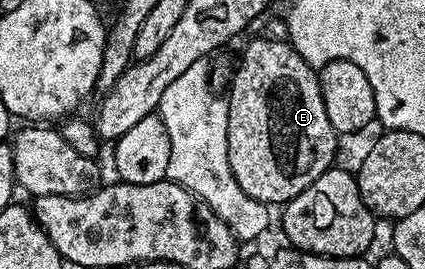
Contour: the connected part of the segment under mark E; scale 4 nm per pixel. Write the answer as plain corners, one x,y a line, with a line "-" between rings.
260,36
257,40
252,40
244,48
244,53
240,56
240,61
236,64
236,73
230,76
230,87
232,89
226,92
226,99
229,106
229,164
230,170
233,171
234,178
237,179
238,186
242,188
250,196
250,198
267,204
269,206
283,206
292,200
298,194
302,194
302,190
306,190
306,186
310,186
310,182
318,179
326,169
333,167
336,158
337,149
337,132
330,124
330,119
326,116
326,107
322,98
322,90
320,89
320,77
317,69
310,65
292,49
291,43
287,39
271,40
268,36

